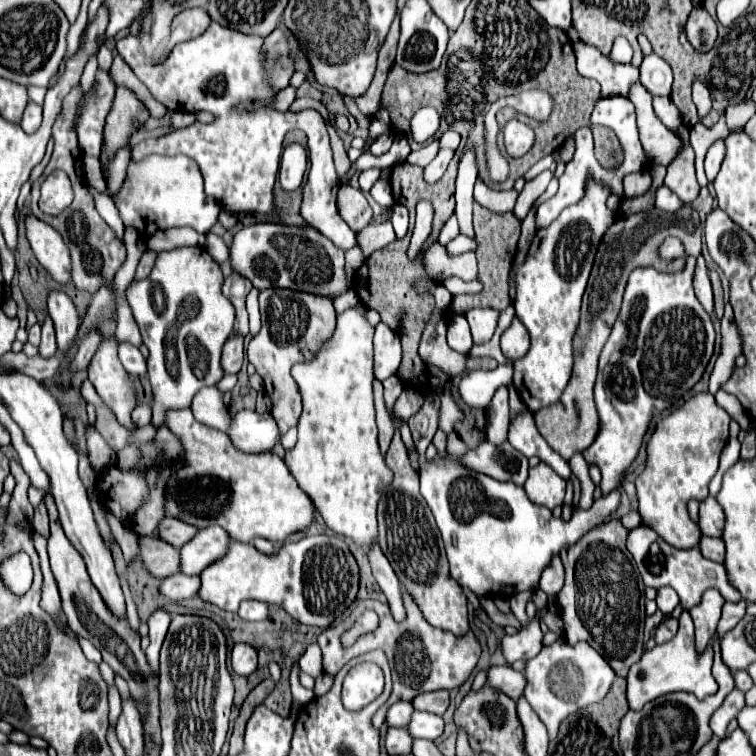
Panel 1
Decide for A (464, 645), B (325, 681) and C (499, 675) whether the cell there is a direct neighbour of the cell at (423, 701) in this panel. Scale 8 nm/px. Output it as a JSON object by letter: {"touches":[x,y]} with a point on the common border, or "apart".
{"A":{"touches":[429,691]},"B":"apart","C":"apart"}

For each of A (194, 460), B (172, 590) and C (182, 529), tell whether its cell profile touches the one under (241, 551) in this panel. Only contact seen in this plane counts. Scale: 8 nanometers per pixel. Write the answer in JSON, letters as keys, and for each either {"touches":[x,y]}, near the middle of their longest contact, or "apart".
{"A":{"touches":[242,541]},"B":{"touches":[200,585]},"C":"apart"}

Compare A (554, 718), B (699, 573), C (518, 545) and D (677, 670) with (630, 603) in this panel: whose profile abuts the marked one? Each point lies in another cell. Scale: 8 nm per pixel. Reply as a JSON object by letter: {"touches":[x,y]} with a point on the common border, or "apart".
{"A":{"touches":[595,649]},"B":{"touches":[634,560]},"C":{"touches":[584,533]},"D":{"touches":[634,662]}}

